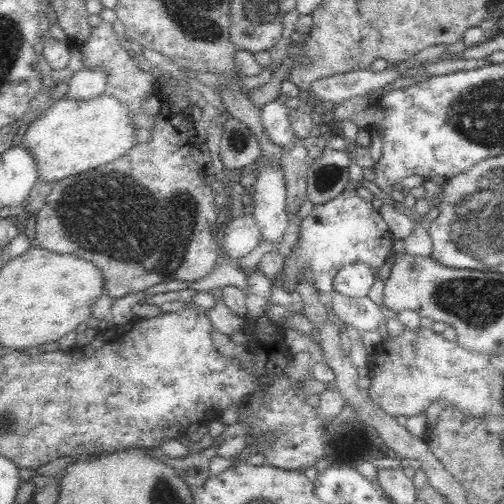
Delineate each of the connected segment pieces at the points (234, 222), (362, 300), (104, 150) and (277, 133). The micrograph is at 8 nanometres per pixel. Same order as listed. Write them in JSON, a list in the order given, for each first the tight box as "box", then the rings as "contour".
[{"box":[223,209,261,262],"contour":[[[248,209],[244,215],[232,219],[225,229],[223,247],[228,256],[235,262],[238,258],[246,256],[260,244],[261,234],[258,223]]]},{"box":[327,291,386,334],"contour":[[[333,291],[327,299],[342,322],[350,324],[360,334],[379,330],[386,321],[380,306],[368,296],[348,297]]]},{"box":[23,93,138,181],"contour":[[[104,93],[90,100],[63,97],[52,104],[23,132],[24,145],[36,159],[42,181],[57,180],[118,160],[138,141],[132,114],[120,100]]]},{"box":[261,98,294,147],"contour":[[[275,98],[263,106],[261,119],[264,131],[268,133],[270,141],[280,147],[290,146],[294,141],[293,130],[288,119],[288,107],[284,101]]]}]

